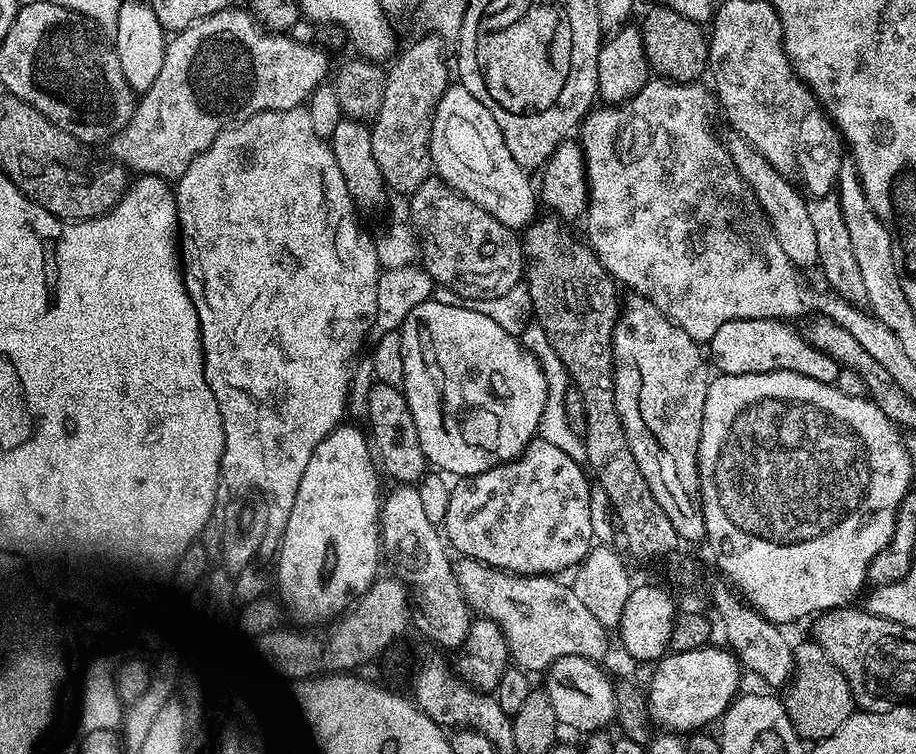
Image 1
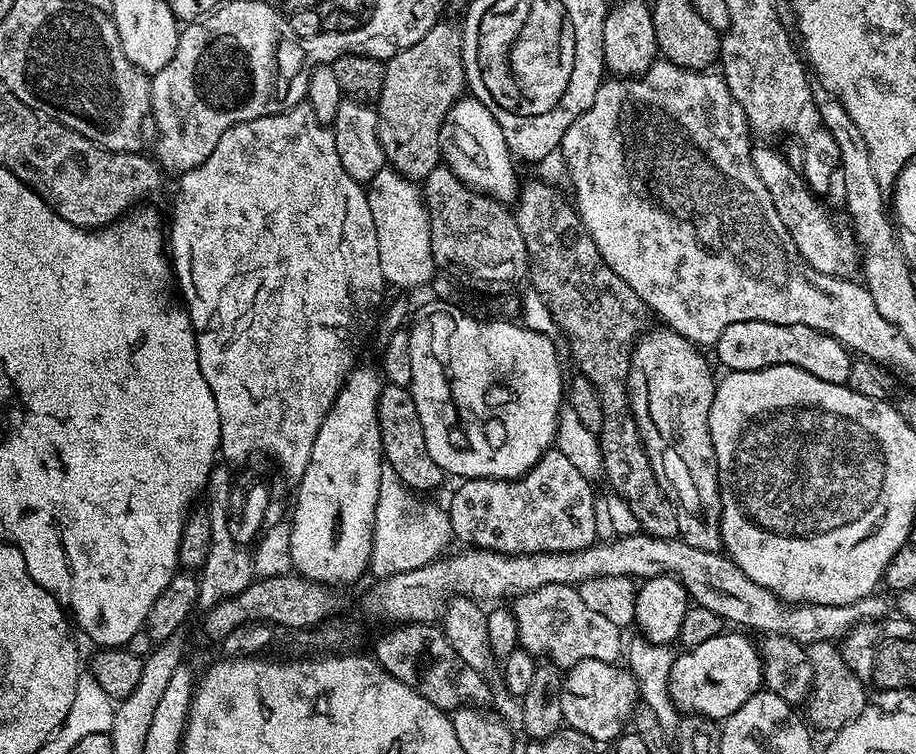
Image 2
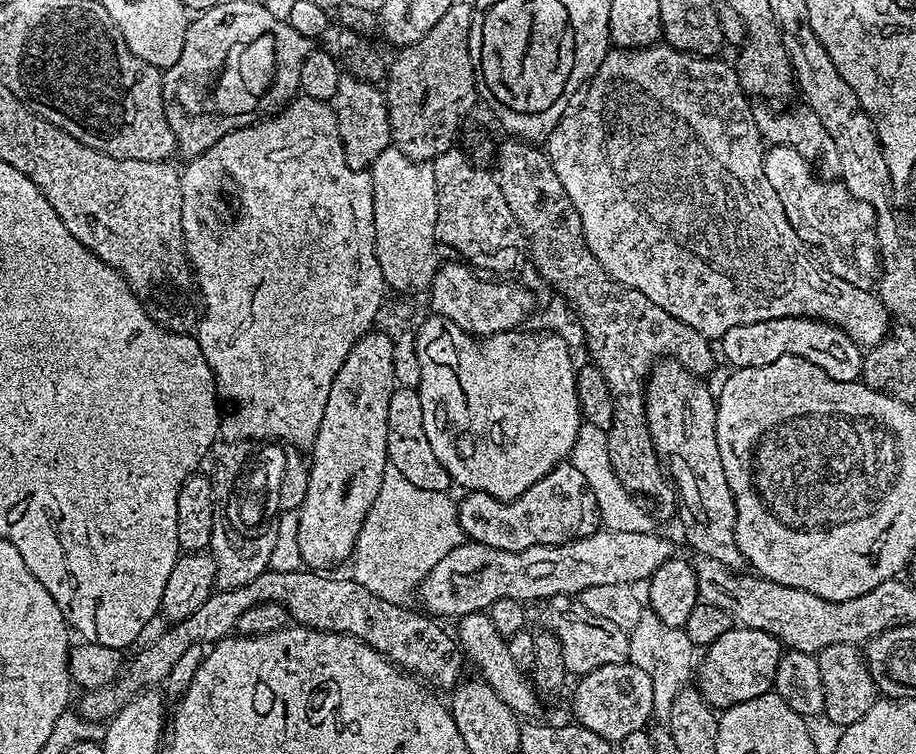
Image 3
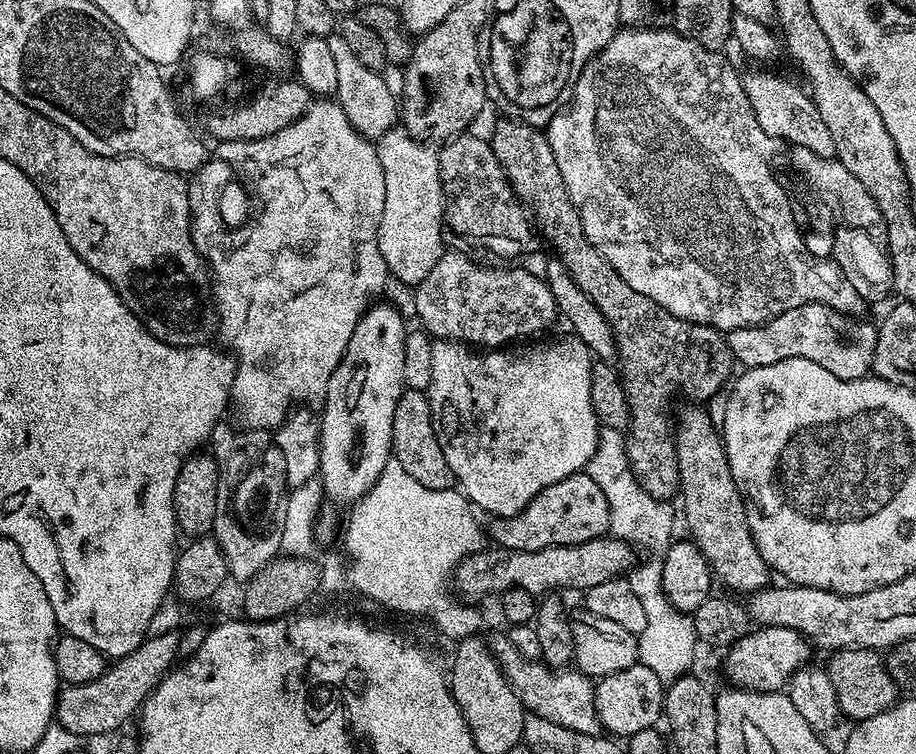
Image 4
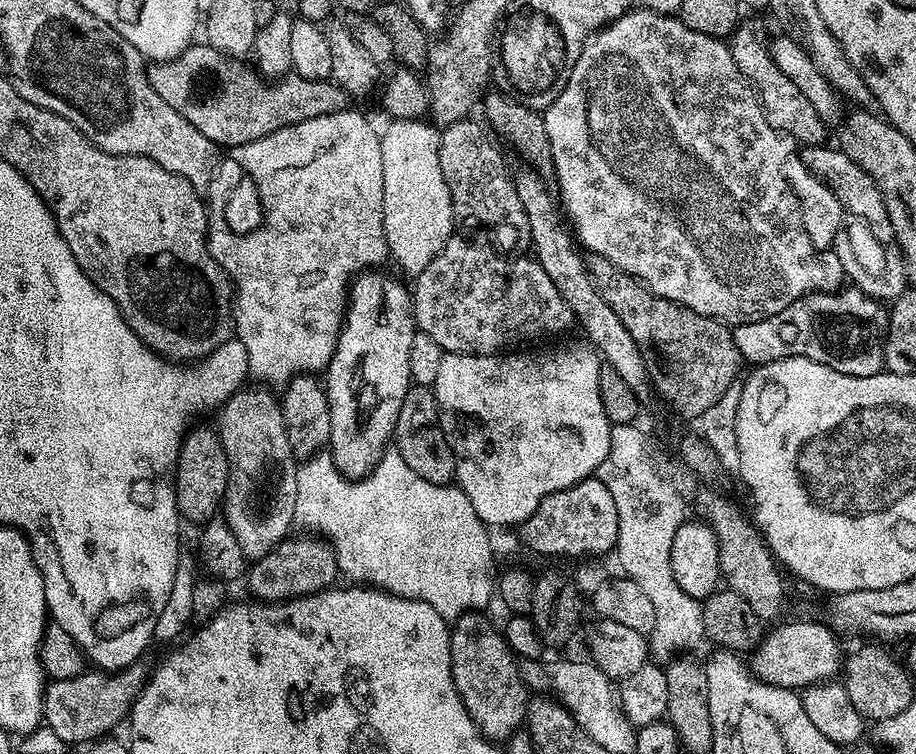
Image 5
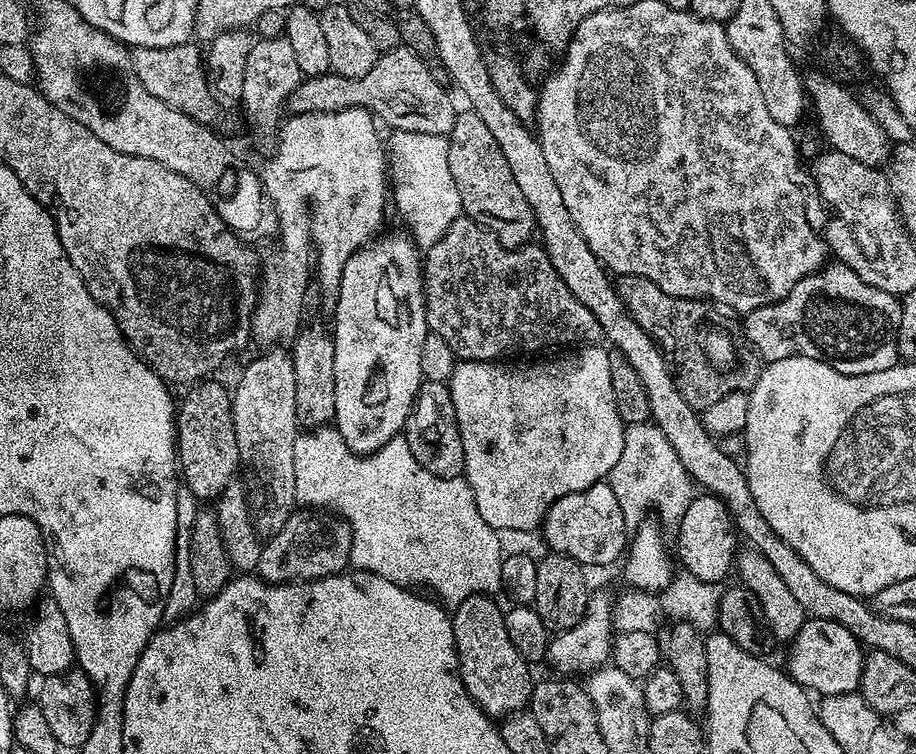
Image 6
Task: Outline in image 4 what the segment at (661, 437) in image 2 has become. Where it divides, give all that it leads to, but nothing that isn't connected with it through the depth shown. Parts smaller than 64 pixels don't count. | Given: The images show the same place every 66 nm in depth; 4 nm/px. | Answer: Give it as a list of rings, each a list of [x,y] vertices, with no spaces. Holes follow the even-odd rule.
[[[696,407],[700,408],[682,409],[680,421],[674,424],[676,461],[680,467],[680,488],[684,492],[684,520],[692,531],[692,543],[700,547],[712,567],[713,577],[738,592],[751,594],[769,587],[770,569],[752,537],[748,509],[740,487],[730,474],[718,424],[712,420],[707,407]]]

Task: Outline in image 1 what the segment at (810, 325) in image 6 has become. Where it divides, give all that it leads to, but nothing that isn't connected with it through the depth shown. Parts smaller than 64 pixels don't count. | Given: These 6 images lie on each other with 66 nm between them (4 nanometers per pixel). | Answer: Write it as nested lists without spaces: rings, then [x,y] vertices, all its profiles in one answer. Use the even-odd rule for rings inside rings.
[[[731,320],[730,322],[726,322],[726,326],[718,326],[718,334],[714,334],[714,338],[710,342],[710,348],[712,348],[712,356],[710,352],[711,363],[715,365],[715,367],[717,364],[717,366],[720,367],[717,369],[725,376],[733,376],[734,374],[762,374],[763,372],[793,372],[794,374],[802,374],[806,378],[814,378],[823,384],[835,384],[841,370],[840,364],[834,362],[834,358],[830,358],[830,354],[826,354],[813,346],[811,342],[804,337],[803,331],[796,329],[795,332],[792,327],[793,325],[791,323],[783,320]]]

